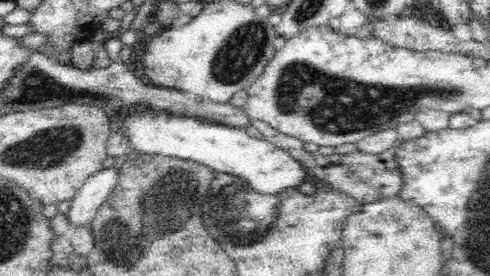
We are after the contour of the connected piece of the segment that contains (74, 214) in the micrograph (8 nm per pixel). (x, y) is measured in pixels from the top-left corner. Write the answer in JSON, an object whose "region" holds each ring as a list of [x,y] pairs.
{"region":[[[113,166],[100,169],[84,181],[78,192],[71,198],[67,217],[70,226],[80,228],[92,222],[99,206],[108,198],[118,180],[119,169]]]}

